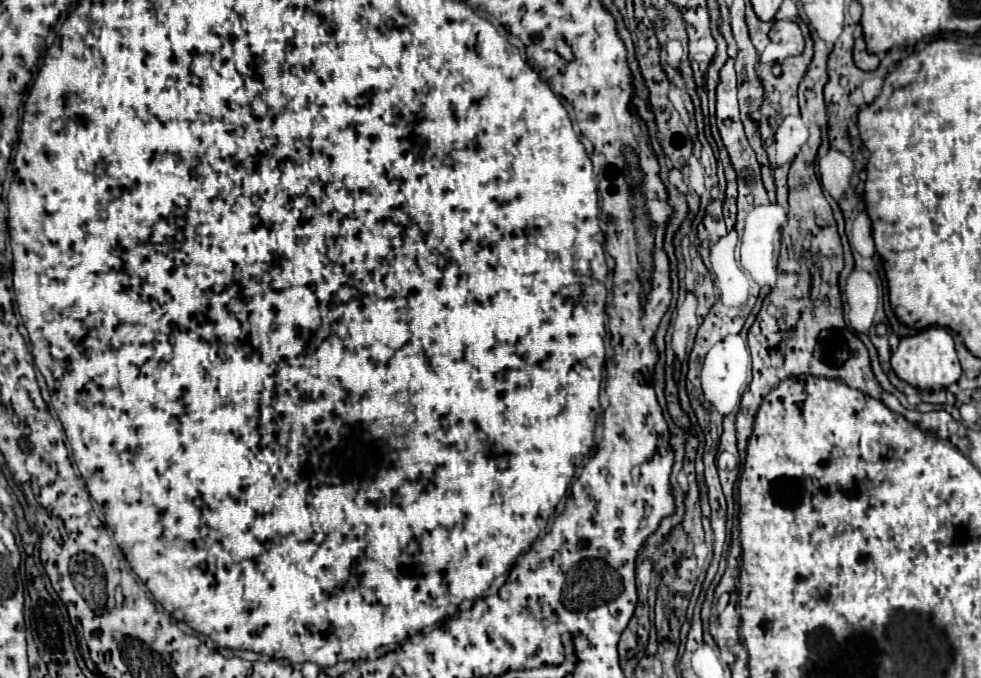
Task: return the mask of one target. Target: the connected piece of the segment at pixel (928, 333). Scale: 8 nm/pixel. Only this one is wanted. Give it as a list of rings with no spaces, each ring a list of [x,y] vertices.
[[[937,326],[925,328],[915,336],[903,338],[891,356],[891,368],[901,380],[919,390],[941,390],[957,382],[961,376],[961,364],[955,352],[955,342],[945,328]]]

